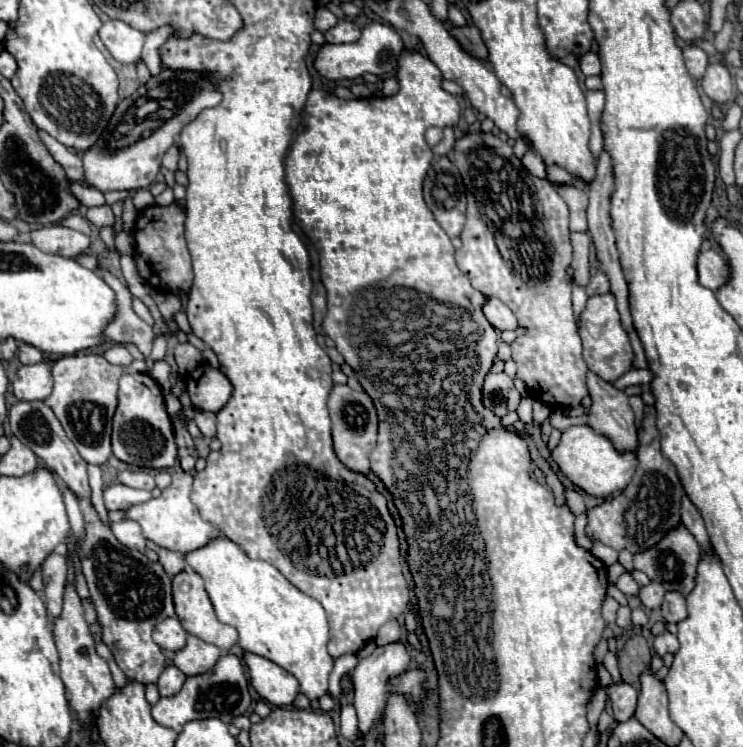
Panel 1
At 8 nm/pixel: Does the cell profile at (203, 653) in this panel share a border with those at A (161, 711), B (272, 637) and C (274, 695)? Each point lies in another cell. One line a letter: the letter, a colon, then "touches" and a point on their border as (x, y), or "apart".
A: touches (209, 670)
B: apart
C: apart

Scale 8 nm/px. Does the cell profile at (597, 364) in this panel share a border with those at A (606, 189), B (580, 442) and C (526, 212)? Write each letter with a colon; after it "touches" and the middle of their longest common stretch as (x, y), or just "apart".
A: touches (619, 312)
B: apart
C: touches (582, 345)

